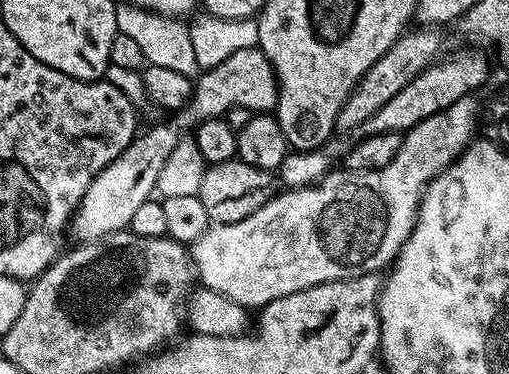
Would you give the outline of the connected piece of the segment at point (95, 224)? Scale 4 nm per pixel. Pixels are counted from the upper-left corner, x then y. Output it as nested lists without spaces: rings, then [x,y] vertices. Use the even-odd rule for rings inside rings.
[[[258,47],[240,49],[215,67],[203,70],[197,76],[190,92],[190,100],[173,116],[174,123],[158,123],[135,138],[134,142],[116,157],[88,185],[82,203],[74,212],[69,224],[69,234],[74,234],[79,244],[92,243],[116,231],[129,228],[136,208],[152,198],[157,179],[165,162],[180,140],[178,127],[193,129],[206,119],[225,116],[233,106],[244,106],[253,113],[270,113],[278,105],[278,79],[268,57]],[[178,126],[178,127],[177,127]],[[143,134],[143,135],[142,135]]]

